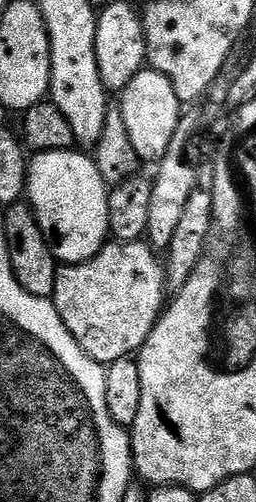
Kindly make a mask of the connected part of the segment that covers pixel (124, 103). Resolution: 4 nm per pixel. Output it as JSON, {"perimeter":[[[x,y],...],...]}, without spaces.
{"perimeter":[[[145,67],[126,85],[118,101],[117,115],[125,121],[133,151],[137,151],[140,162],[162,162],[173,142],[181,116],[181,103],[177,99],[177,91],[173,91],[173,83],[169,83],[169,79],[157,70]]]}

